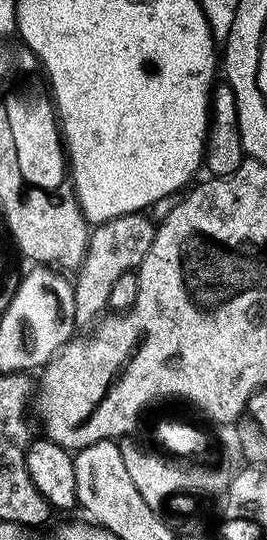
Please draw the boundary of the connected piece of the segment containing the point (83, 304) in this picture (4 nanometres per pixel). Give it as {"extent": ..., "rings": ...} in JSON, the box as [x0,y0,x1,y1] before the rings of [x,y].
{"extent":[72,214,139,328],"rings":[[[124,214],[118,218],[112,218],[111,220],[100,223],[90,233],[85,258],[81,261],[80,267],[75,274],[75,281],[72,283],[75,306],[74,320],[78,327],[83,328],[83,326],[89,325],[89,327],[92,327],[102,317],[100,314],[103,312],[106,313],[109,305],[107,280],[128,274],[134,269],[133,225],[137,221],[139,221],[138,215]]]}

